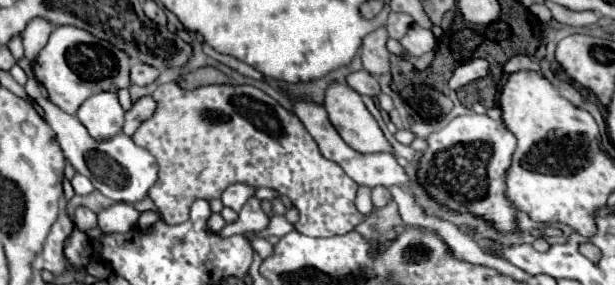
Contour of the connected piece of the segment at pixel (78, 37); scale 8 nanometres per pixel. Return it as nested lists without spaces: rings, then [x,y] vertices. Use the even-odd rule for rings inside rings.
[[[57,26],[55,32],[49,36],[47,46],[33,62],[35,78],[47,88],[49,100],[67,114],[75,114],[79,106],[93,94],[129,88],[129,68],[131,62],[125,52],[117,48],[105,52],[105,48],[99,44],[99,38],[75,26]]]

